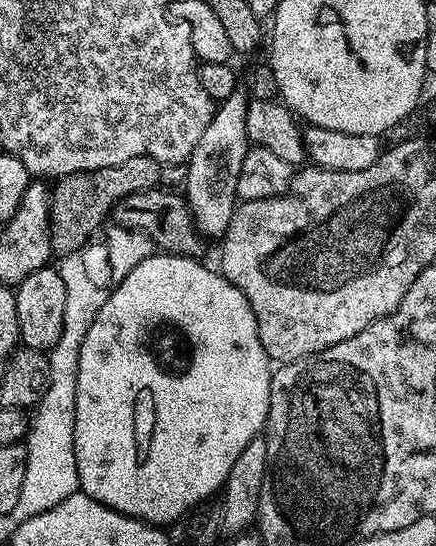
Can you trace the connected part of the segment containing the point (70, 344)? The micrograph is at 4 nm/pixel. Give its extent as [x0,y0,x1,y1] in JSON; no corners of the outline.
[26,225,154,510]

